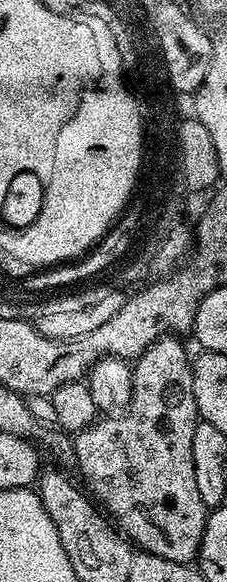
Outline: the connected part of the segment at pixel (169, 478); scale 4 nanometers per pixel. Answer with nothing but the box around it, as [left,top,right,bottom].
[73,335,209,563]

